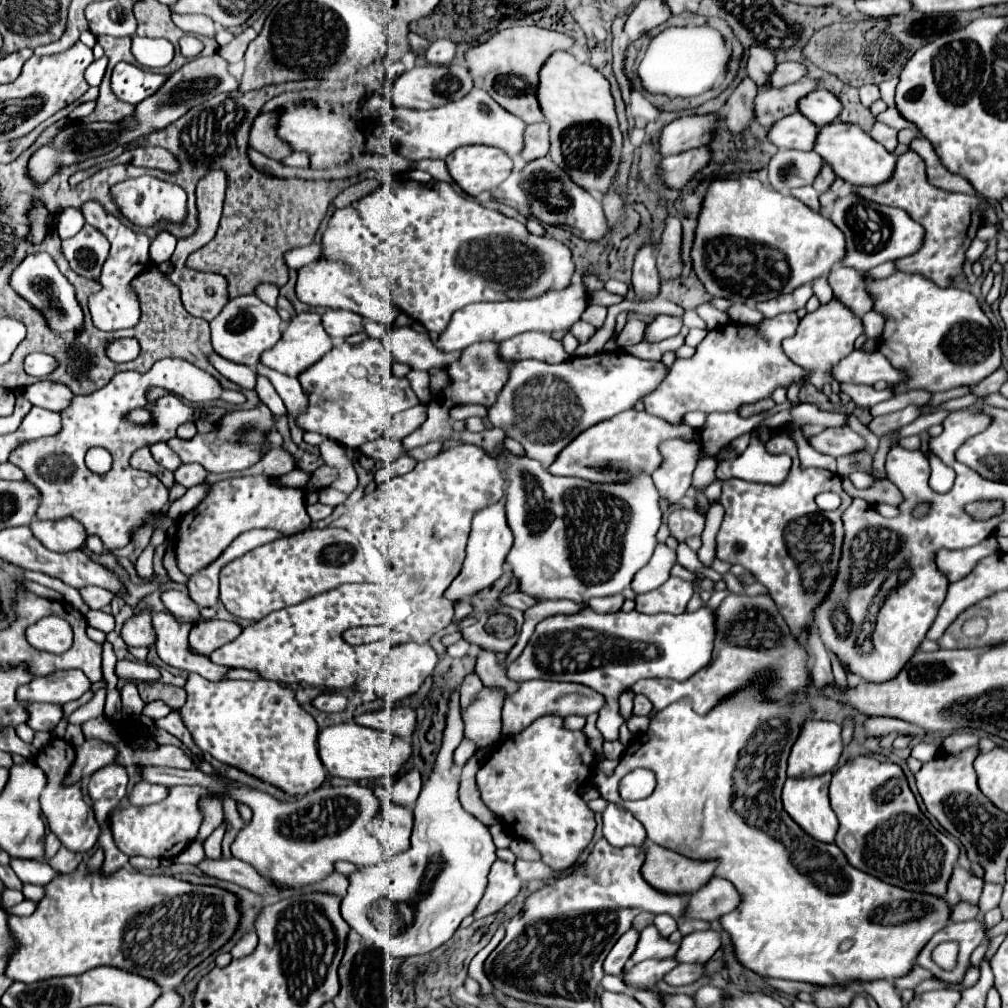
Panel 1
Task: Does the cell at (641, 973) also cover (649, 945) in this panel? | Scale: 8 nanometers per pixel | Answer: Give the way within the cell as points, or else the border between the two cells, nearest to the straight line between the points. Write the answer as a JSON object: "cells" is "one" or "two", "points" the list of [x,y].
{"cells":"two","points":[[629,965],[642,963],[643,961],[649,959],[663,960],[675,958]]}

